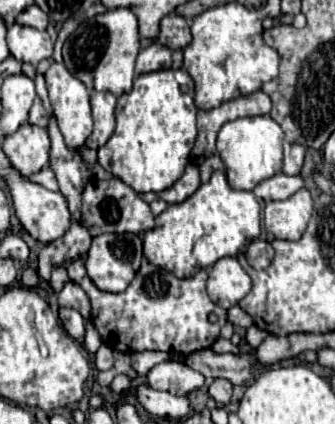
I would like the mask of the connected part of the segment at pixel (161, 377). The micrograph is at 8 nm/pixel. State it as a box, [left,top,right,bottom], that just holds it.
[146,360,204,396]

